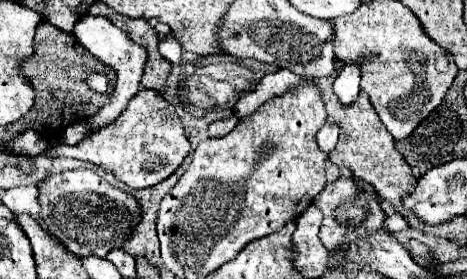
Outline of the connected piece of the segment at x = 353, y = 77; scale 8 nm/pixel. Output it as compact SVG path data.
M360 63L346 65L334 81L334 93L338 95L342 105L352 103L358 97L358 91L360 91L358 83L360 83Z

